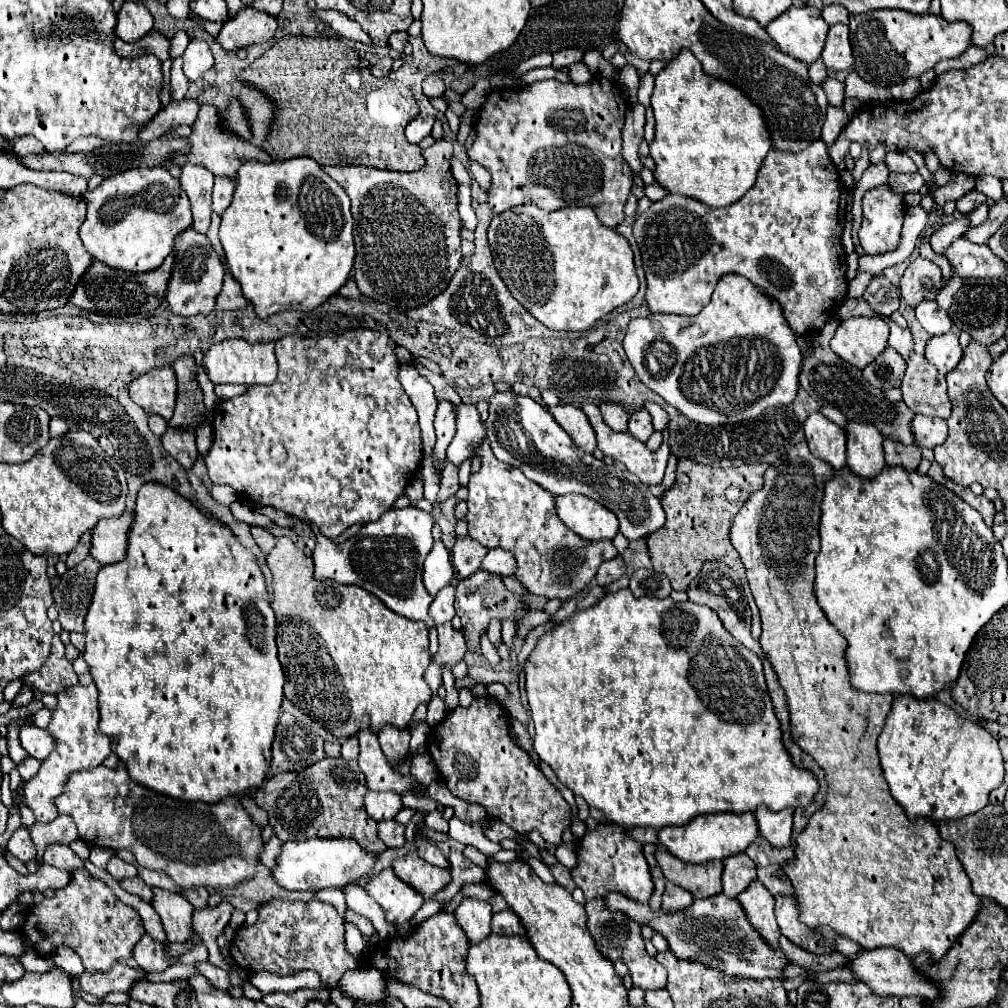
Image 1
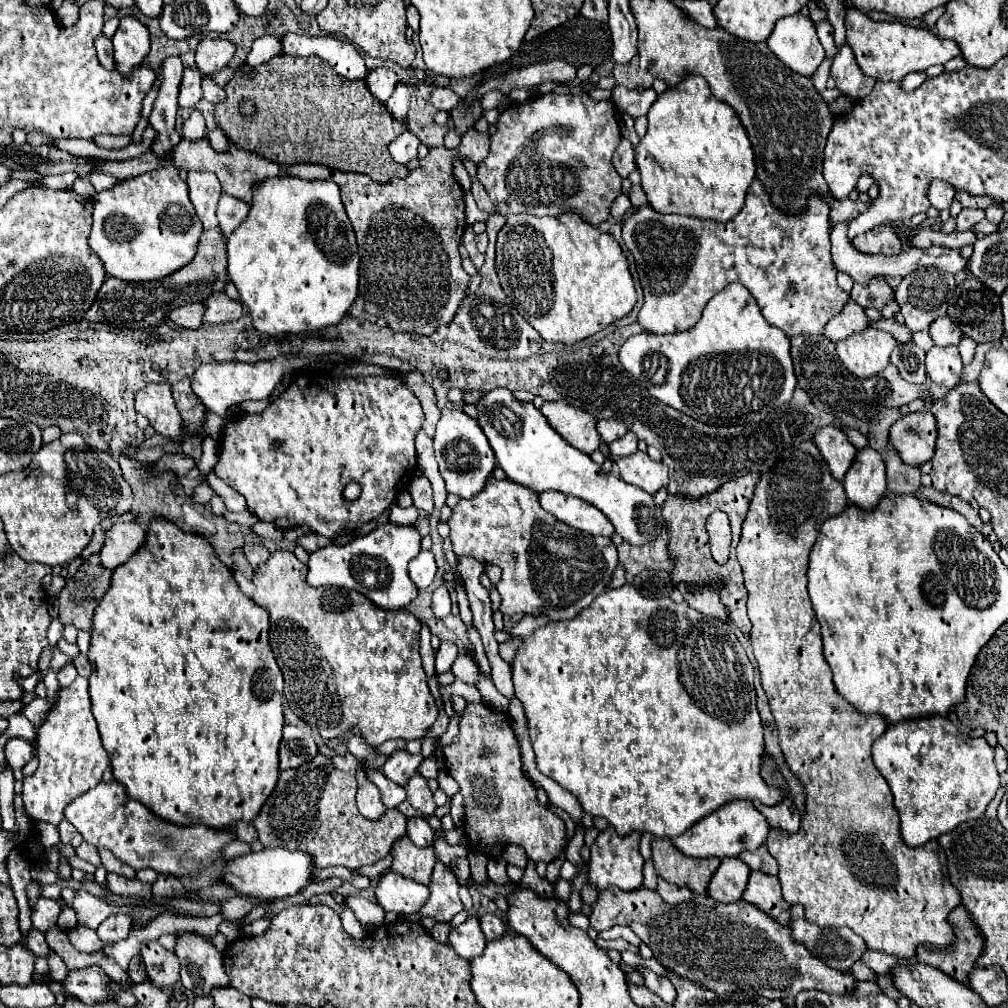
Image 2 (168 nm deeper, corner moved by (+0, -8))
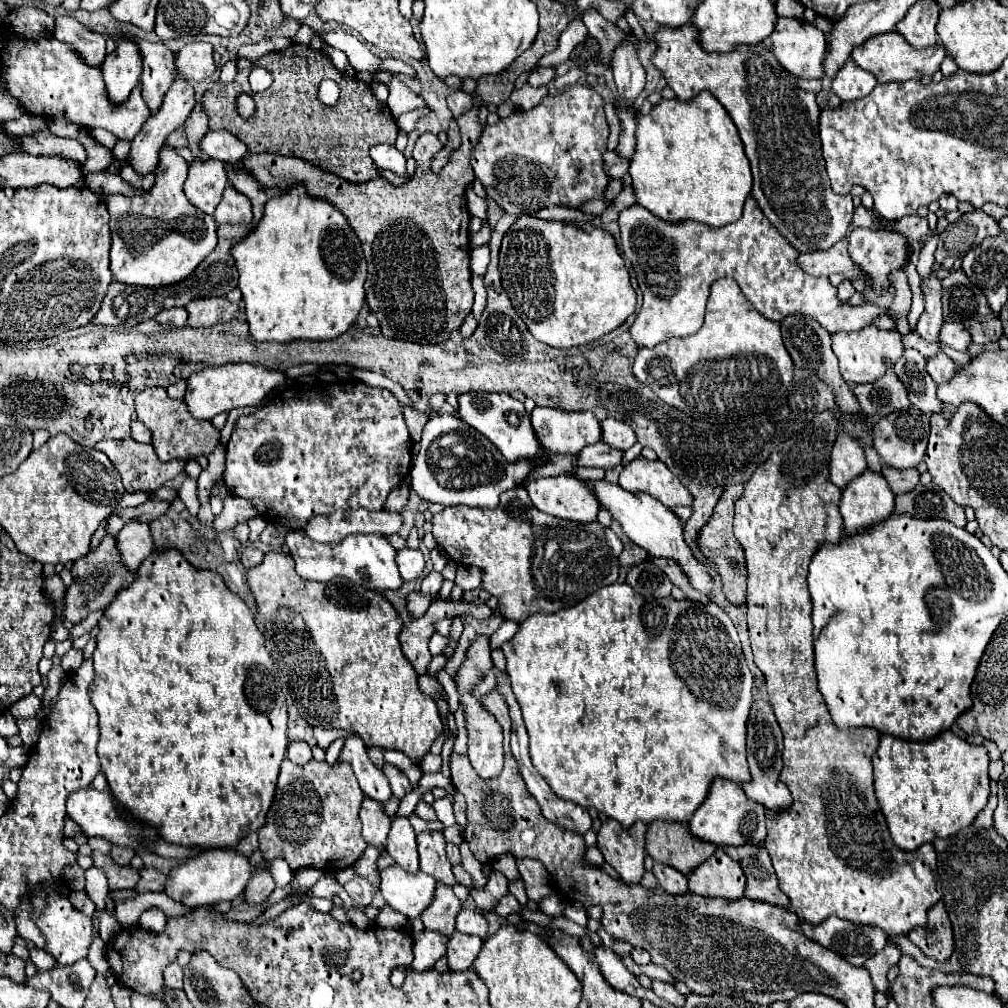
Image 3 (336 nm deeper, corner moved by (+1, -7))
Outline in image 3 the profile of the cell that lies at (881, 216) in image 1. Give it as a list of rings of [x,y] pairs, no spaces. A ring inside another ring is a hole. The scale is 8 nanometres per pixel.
[[[853,229],[849,235],[849,255],[859,265],[877,291],[889,287],[887,275],[905,261],[907,247],[899,233],[879,229]]]

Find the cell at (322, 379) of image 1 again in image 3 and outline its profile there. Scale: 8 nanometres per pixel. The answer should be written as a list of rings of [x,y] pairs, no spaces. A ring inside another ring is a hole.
[[[361,381],[337,383],[337,385],[327,385],[327,387],[315,387],[315,389],[287,387],[267,407],[259,409],[253,415],[237,419],[225,453],[227,453],[227,465],[225,465],[225,473],[223,473],[225,487],[233,495],[239,495],[239,497],[251,501],[255,511],[259,511],[261,519],[265,519],[267,523],[277,523],[277,525],[283,525],[283,527],[293,529],[293,531],[305,529],[307,523],[315,515],[329,515],[337,509],[357,509],[361,505],[367,511],[381,511],[389,491],[399,487],[403,477],[407,477],[409,471],[411,471],[411,437],[409,437],[409,431],[407,431],[407,425],[405,425],[405,419],[403,419],[403,405],[397,401],[397,397],[391,391],[387,391],[383,387],[367,387]]]

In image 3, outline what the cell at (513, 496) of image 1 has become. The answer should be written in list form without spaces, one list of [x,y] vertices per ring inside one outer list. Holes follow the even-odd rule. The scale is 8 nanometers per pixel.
[[[523,485],[501,493],[501,501],[495,509],[467,505],[447,507],[443,513],[433,515],[433,535],[439,547],[453,561],[461,565],[473,565],[483,571],[483,589],[499,599],[501,615],[515,621],[525,621],[535,613],[555,613],[559,609],[573,607],[593,591],[615,583],[619,573],[617,557],[623,551],[619,537],[597,521],[581,525],[535,509]]]

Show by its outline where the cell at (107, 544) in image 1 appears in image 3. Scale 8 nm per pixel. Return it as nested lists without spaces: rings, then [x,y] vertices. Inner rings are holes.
[[[129,521],[117,533],[115,541],[117,541],[117,551],[121,557],[121,563],[129,571],[137,571],[141,561],[147,559],[155,551],[149,525],[141,523],[141,521]]]

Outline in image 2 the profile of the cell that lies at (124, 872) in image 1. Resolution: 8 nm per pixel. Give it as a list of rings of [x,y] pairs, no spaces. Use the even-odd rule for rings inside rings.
[[[98,848],[98,854],[102,858],[102,866],[108,870],[108,872],[116,872],[120,876],[126,876],[126,878],[134,878],[136,876],[136,870],[128,864],[124,864],[122,860],[118,860],[110,850],[106,848]]]

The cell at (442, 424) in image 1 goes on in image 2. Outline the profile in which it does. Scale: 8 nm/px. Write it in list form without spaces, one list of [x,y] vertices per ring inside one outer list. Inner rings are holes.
[[[414,476],[412,482],[410,482],[410,486],[408,486],[408,492],[410,492],[416,508],[420,508],[428,516],[434,512],[432,486],[430,486],[430,482],[424,476]]]

